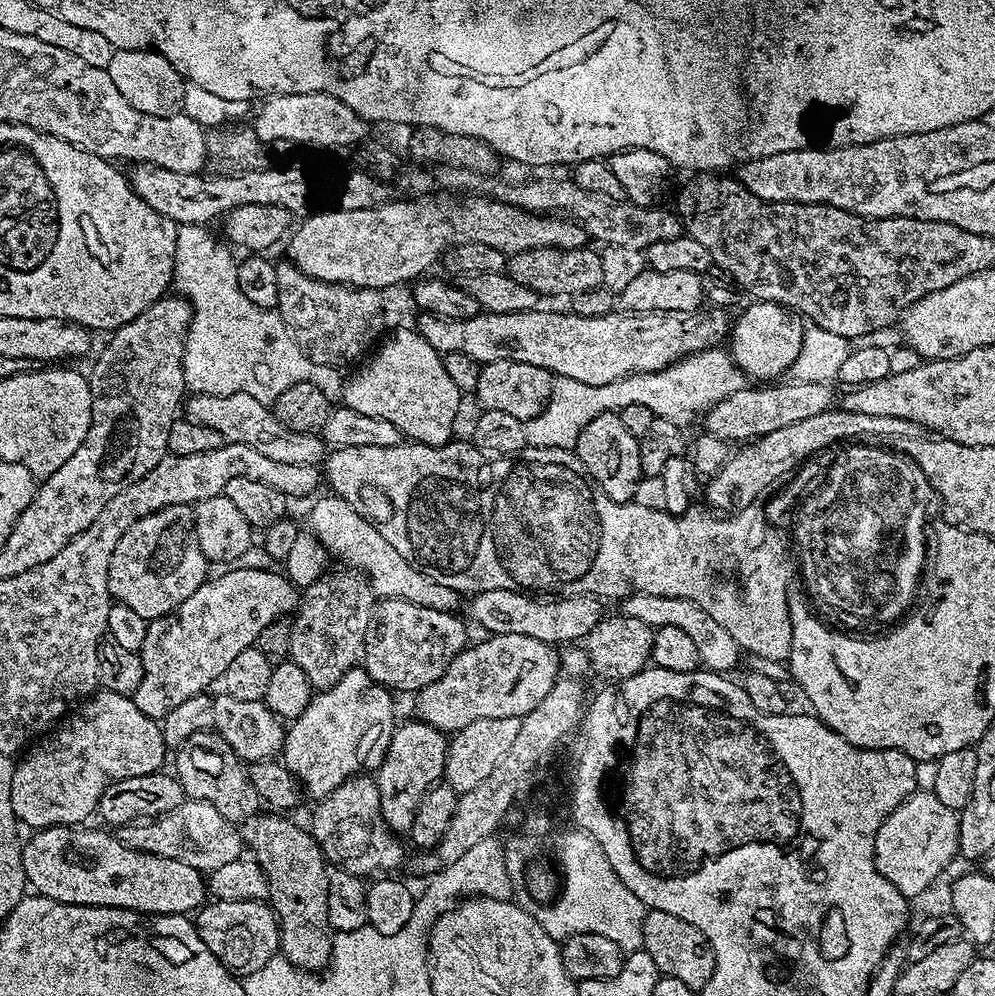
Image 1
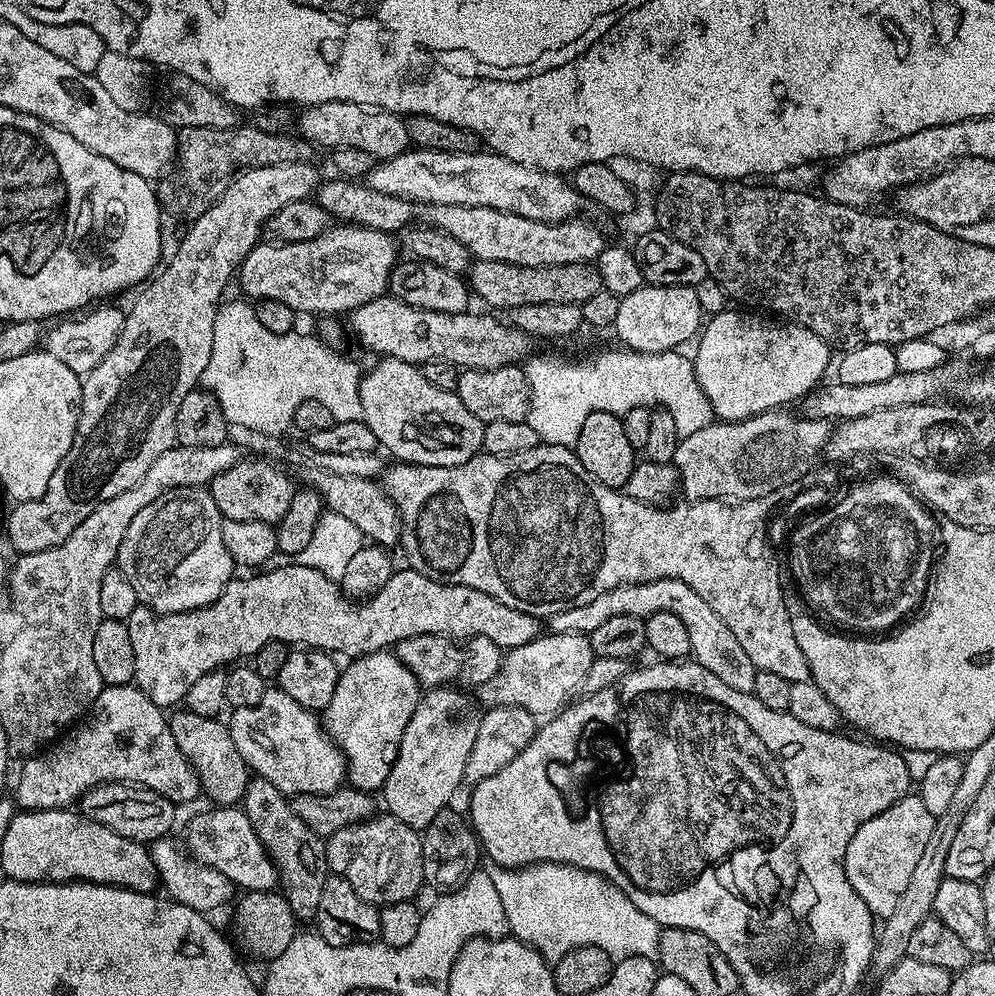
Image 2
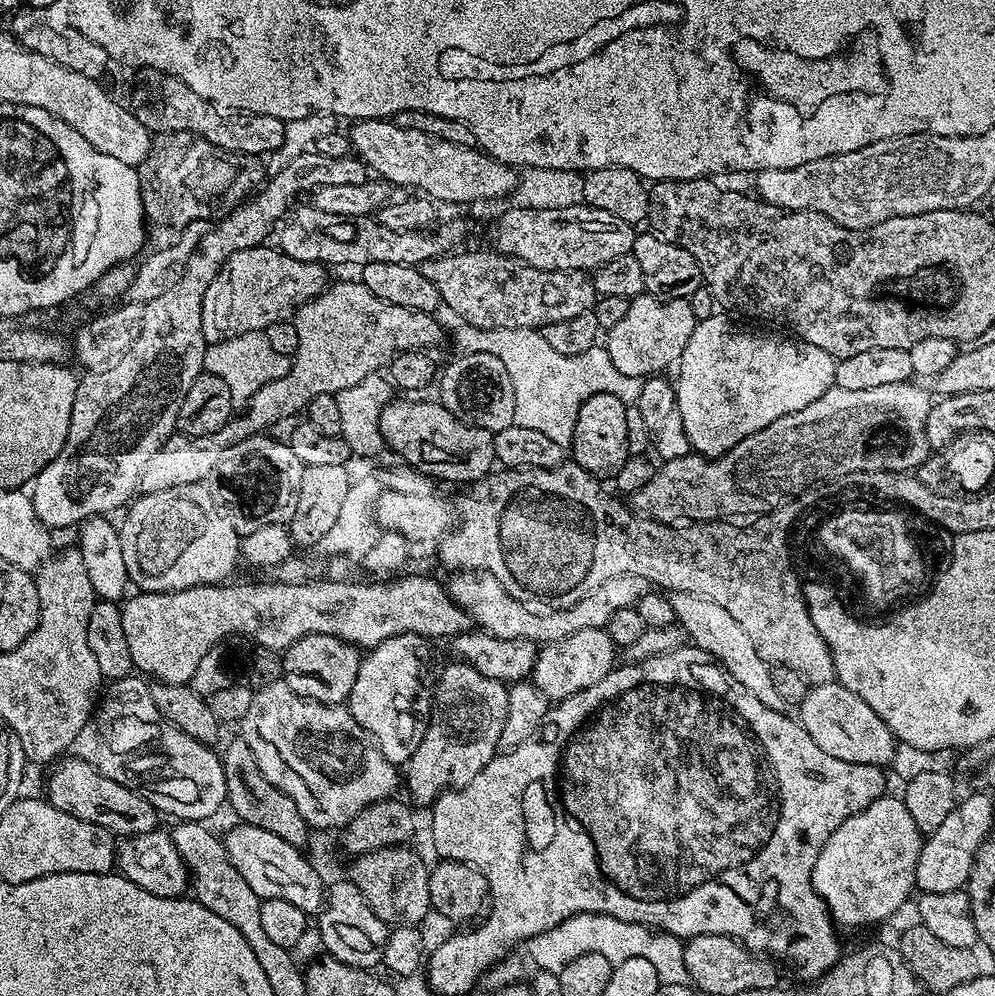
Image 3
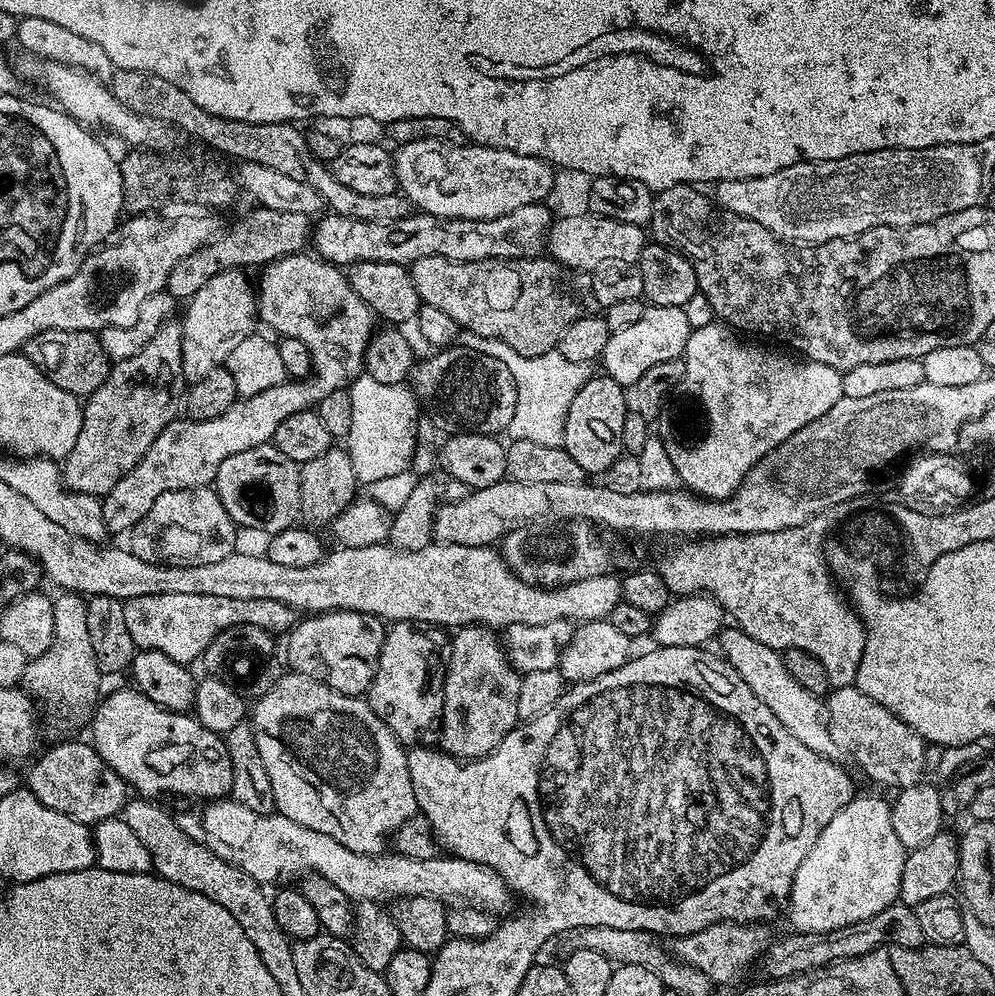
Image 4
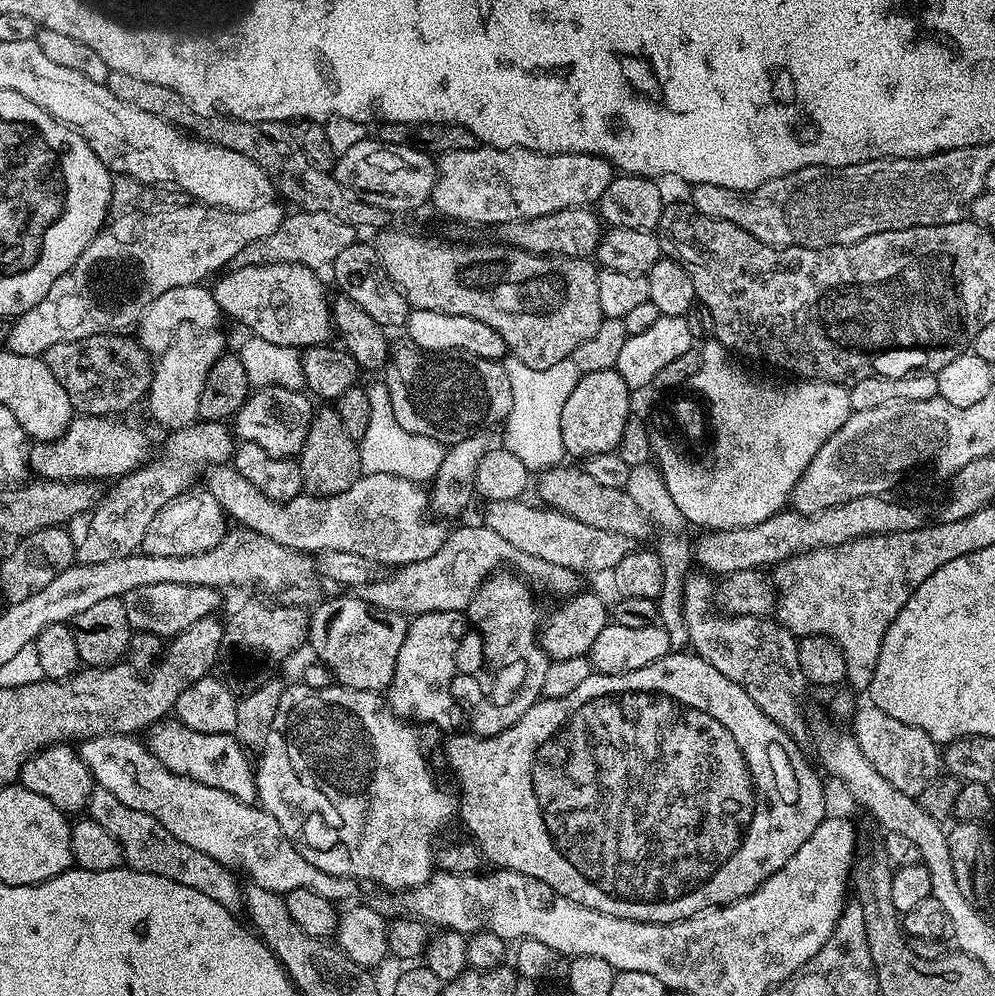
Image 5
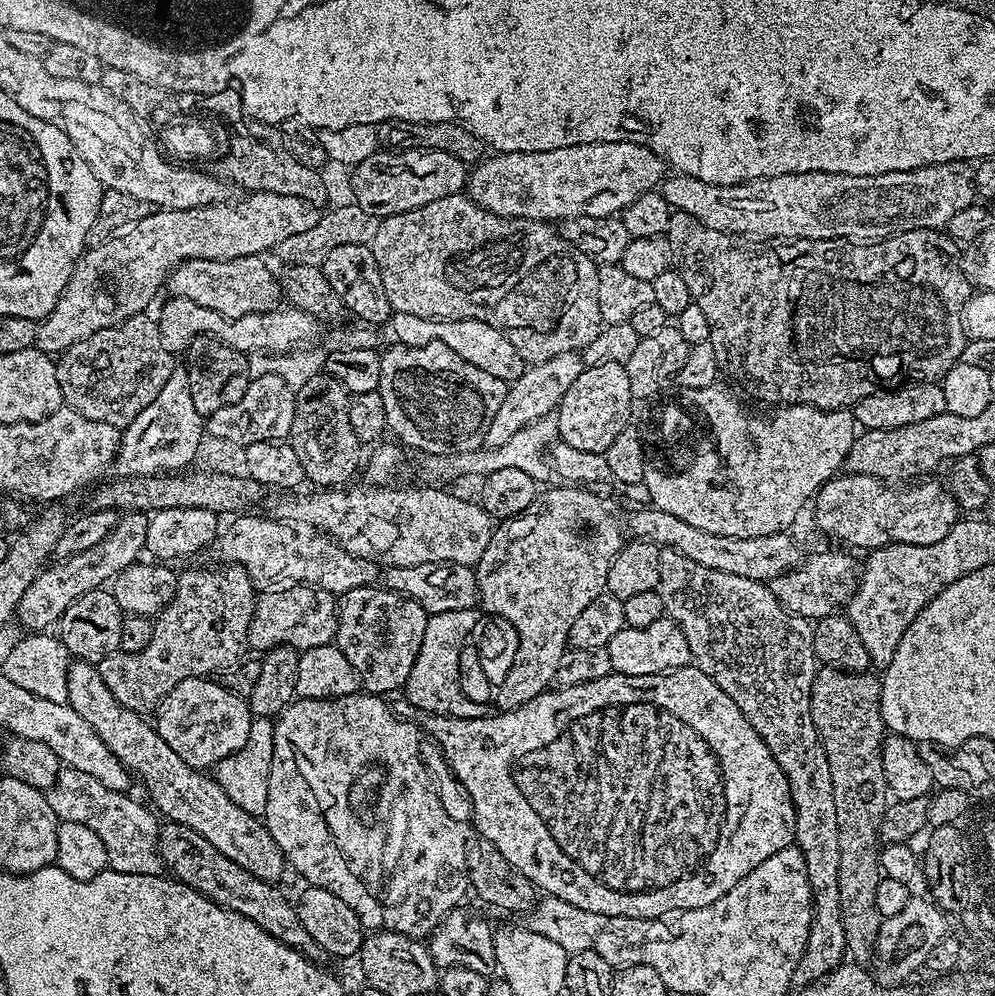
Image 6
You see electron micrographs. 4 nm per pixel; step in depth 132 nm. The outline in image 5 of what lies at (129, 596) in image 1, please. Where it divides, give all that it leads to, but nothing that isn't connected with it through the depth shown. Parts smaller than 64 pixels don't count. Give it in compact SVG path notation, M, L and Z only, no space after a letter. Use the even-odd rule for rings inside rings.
M189 490L181 496L175 496L158 514L154 514L154 519L150 521L150 526L146 526L146 538L142 545L143 555L161 556L170 558L171 556L189 556L190 554L202 554L218 542L222 542L226 531L226 513L222 506L218 506L218 498L214 498L208 491Z

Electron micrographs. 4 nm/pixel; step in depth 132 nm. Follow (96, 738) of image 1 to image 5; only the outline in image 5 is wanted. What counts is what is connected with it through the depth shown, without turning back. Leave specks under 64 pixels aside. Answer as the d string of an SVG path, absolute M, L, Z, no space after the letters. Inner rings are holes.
M165 718L152 725L147 736L146 747L158 762L162 762L162 766L166 766L166 770L214 786L214 790L226 790L226 794L238 798L238 802L257 803L254 760L248 757L251 756L249 749L243 748L235 735L227 732L202 734L190 730L175 718Z

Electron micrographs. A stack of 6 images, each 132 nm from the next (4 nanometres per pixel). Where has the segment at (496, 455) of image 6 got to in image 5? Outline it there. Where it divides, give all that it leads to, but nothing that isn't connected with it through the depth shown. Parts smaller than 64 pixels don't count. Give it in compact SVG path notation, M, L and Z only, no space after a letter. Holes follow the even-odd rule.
M511 354L505 355L502 363L510 378L512 391L512 428L505 430L502 444L510 450L510 454L528 464L528 452L544 452L547 448L562 445L562 406L566 406L566 398L570 398L570 390L578 386L582 373L571 358L557 362L546 370L534 370ZM383 382L367 385L366 391L370 398L370 423L366 425L366 434L358 442L361 473L394 474L398 478L412 480L421 486L427 485L438 474L438 466L442 466L445 445L439 444L434 438L426 438L422 434L410 434L410 430L402 430L402 426L398 426L398 418L394 418L394 408L390 406L390 392L386 390Z

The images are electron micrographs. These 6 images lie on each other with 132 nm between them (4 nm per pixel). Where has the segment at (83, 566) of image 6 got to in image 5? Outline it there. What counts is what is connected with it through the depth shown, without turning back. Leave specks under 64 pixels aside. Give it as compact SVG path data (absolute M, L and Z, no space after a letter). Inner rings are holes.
M193 422L185 428L169 431L167 436L168 441L160 452L159 460L149 459L130 474L119 477L111 485L113 488L107 489L99 506L90 513L88 529L84 537L79 537L76 545L76 560L79 563L97 564L133 555L144 543L146 526L150 526L154 514L158 514L166 502L189 491L195 485L192 483L196 479L197 483L201 473L209 466L227 464L234 456L234 436L229 425L224 422Z

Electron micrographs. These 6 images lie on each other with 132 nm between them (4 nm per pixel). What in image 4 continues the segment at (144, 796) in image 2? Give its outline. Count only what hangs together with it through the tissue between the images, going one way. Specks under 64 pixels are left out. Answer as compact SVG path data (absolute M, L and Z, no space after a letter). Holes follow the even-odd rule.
M64 740L49 752L42 752L31 761L32 769L26 781L28 791L35 794L42 806L50 806L50 810L58 810L58 814L66 814L66 818L74 818L74 822L89 826L115 820L123 813L130 799L130 789L117 772L102 762L91 743Z

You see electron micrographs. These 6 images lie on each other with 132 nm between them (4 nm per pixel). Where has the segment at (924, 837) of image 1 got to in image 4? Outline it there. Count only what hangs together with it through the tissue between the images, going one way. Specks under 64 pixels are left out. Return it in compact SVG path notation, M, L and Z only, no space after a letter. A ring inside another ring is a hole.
M863 794L857 795L838 814L834 814L826 830L822 830L814 842L810 854L806 854L792 883L790 909L792 908L792 924L796 927L793 929L797 933L838 930L842 926L862 922L862 918L870 918L900 900L906 849L902 838L898 838L898 830L894 830L894 824L889 801L887 804L884 800Z

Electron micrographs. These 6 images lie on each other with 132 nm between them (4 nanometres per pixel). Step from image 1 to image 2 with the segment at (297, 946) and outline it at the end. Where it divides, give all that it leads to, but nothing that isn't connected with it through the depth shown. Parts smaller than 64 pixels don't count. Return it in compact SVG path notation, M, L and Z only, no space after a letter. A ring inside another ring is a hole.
M256 776L249 779L242 807L246 818L250 818L250 826L254 826L254 834L258 834L262 846L276 864L279 887L286 902L290 902L290 910L297 921L315 921L318 902L322 898L322 886L330 875L324 853L325 841L314 834L314 830L310 830L310 826L306 826L298 814L294 814L291 799L266 778Z

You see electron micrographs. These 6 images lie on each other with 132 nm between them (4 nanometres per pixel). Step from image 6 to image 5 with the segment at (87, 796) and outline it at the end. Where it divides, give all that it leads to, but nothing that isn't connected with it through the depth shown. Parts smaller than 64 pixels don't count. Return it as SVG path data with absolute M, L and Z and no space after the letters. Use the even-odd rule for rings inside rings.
M99 786L93 787L86 812L90 819L102 826L102 830L106 830L106 834L116 839L127 867L170 878L170 882L182 882L182 886L190 886L190 890L198 890L206 894L206 898L214 898L214 902L218 902L218 906L227 912L236 914L241 911L244 893L233 869L225 868L210 858L210 854L202 854L202 850L194 850L194 846L186 846L186 842L178 842L178 838L174 838L174 834L170 834L170 830L166 830L158 818L142 814L142 810L122 806L122 802L118 802L110 790Z

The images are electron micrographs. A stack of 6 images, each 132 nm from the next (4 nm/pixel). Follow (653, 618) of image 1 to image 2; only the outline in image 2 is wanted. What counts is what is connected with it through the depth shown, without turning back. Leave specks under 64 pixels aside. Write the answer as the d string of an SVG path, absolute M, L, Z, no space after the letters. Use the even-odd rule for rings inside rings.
M658 578L654 582L614 586L614 590L606 590L606 594L598 594L598 598L586 602L586 606L578 606L547 617L546 624L554 632L591 634L594 630L598 630L598 626L604 625L609 618L619 616L647 618L659 612L678 614L678 619L685 624L687 632L690 633L692 656L697 664L710 670L710 674L714 674L714 678L726 682L726 686L730 686L730 690L752 693L754 678L758 671L754 662L750 662L746 650L742 650L738 638L734 638L730 626L726 626L726 622L722 618L718 618L718 614L714 614L714 610L710 610L706 601L694 589L686 586L686 582L678 582L678 578Z

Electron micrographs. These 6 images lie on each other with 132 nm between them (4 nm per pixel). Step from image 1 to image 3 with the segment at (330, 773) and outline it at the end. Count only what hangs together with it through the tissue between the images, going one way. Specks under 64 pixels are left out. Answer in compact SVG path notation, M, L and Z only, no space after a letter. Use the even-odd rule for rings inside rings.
M413 632L386 638L376 648L367 649L358 666L358 678L354 678L354 690L350 690L346 707L358 722L376 739L377 746L390 763L407 765L414 754L422 734L426 734L428 718L432 715L432 693L436 690L438 664L432 657L429 637Z

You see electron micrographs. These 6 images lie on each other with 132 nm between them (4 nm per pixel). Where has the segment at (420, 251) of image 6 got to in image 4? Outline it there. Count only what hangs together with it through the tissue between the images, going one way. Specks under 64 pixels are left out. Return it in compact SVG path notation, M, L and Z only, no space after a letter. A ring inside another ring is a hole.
M441 256L434 258L418 258L418 262L414 262L410 266L412 273L412 281L418 290L421 301L424 304L434 306L438 310L442 310L442 314L450 314L450 318L454 318L454 322L460 325L465 333L473 332L476 338L480 340L501 340L506 342L506 346L510 346L514 350L518 350L518 354L523 356L541 356L547 352L553 351L559 345L562 334L566 334L566 330L570 330L570 326L574 326L574 322L578 322L578 318L593 315L594 309L597 307L596 295L592 289L592 278L589 273L579 271L574 268L567 268L565 264L551 258L529 258L527 260L483 260L482 262L454 262L447 260Z

